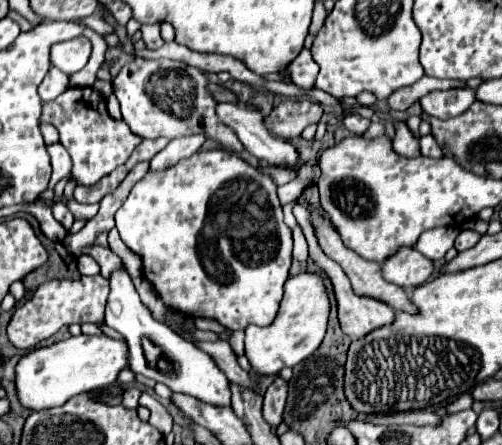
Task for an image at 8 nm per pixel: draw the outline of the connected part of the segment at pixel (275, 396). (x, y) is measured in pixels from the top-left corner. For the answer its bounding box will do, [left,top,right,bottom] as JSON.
[264,378,288,428]

